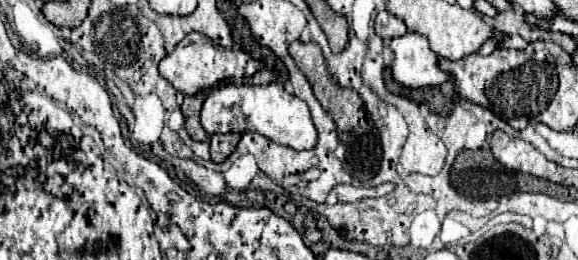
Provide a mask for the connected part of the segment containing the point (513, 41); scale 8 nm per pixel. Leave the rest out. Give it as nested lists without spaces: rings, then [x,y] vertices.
[[[506,34],[504,40],[500,42],[500,48],[504,46],[504,48],[518,48],[518,50],[524,50],[526,44],[528,44],[528,42],[526,42],[522,36],[516,36],[516,34],[514,34],[514,36],[508,36],[508,34]]]

